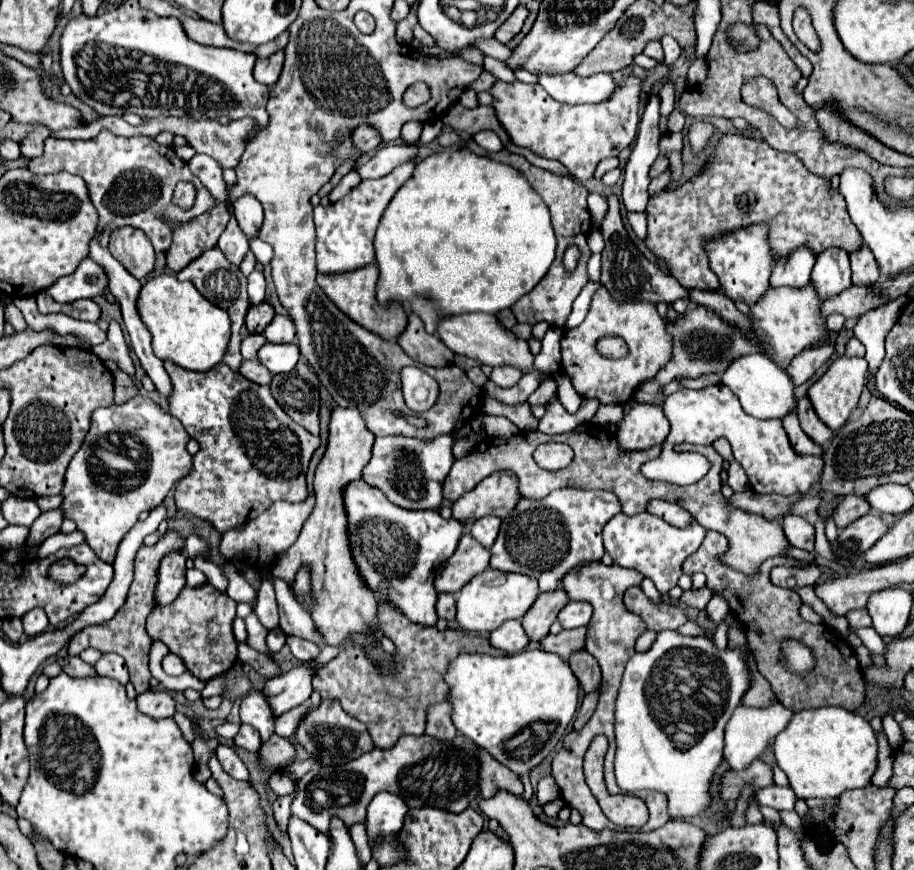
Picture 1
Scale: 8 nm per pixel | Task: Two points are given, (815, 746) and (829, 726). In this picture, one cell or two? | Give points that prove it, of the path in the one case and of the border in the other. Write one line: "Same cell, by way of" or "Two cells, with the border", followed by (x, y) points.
Same cell, by way of (822, 734)

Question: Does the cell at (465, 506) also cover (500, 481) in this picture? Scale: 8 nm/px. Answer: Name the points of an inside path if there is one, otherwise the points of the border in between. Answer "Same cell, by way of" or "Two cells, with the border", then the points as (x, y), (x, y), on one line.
Same cell, by way of (479, 499), (502, 488)

